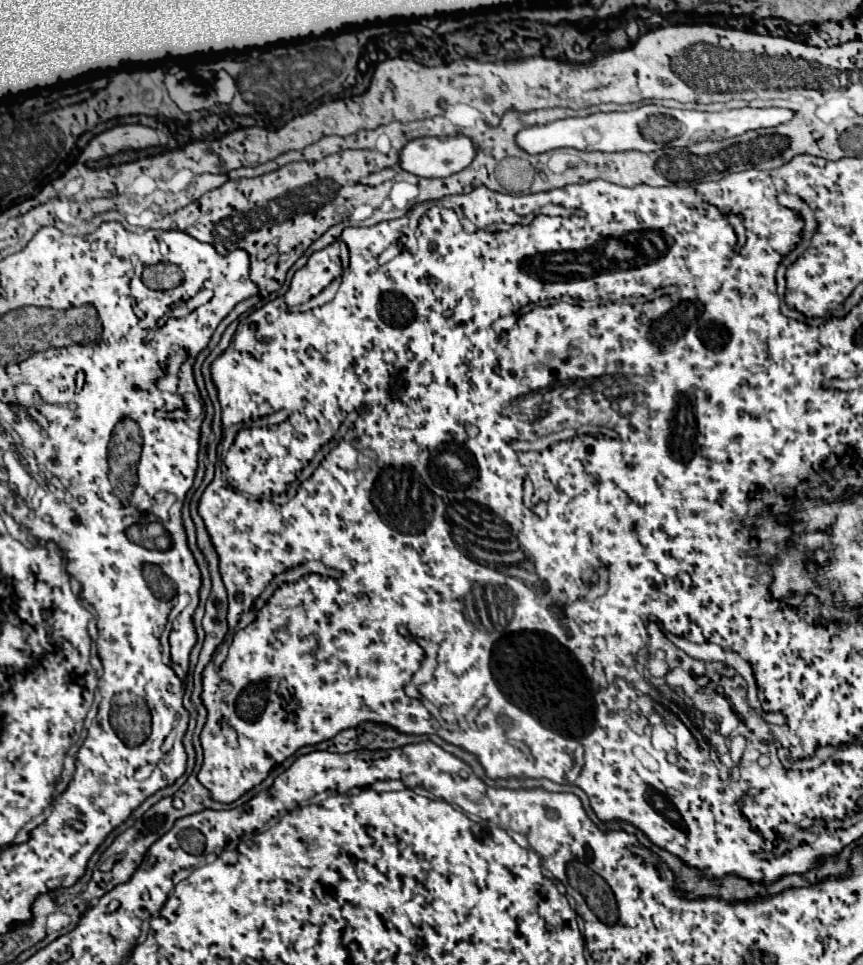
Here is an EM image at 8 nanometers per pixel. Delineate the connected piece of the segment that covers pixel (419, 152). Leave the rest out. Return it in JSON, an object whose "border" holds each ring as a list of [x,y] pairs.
{"border":[[[462,134],[444,138],[416,138],[404,146],[400,166],[416,176],[444,178],[464,170],[474,156],[474,142]]]}

